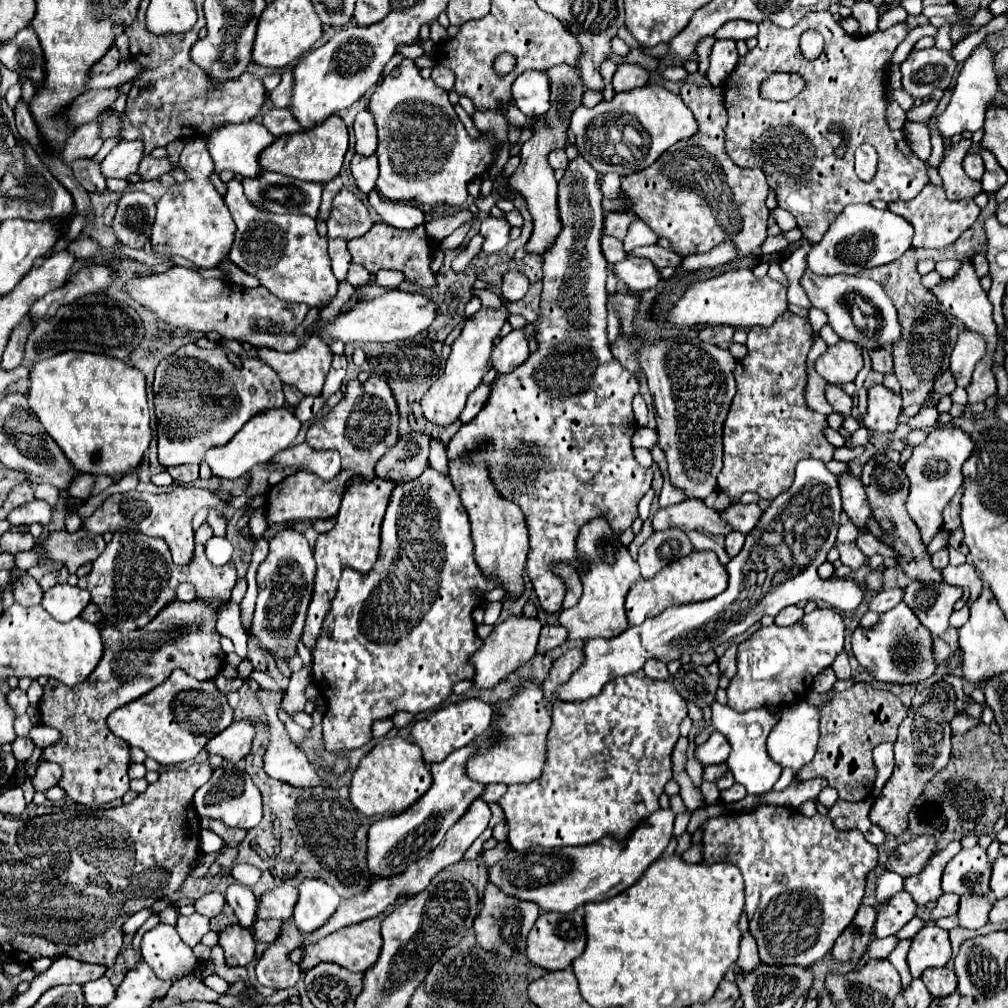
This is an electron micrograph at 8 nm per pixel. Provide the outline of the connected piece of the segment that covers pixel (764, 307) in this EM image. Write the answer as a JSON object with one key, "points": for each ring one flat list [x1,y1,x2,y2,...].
{"points":[[736,269,726,271,718,277,710,277,706,281,692,283,684,295,678,299,678,303,668,313,668,323,674,327,690,327,690,329,702,329,702,327,716,327,716,325,730,325,730,327,768,327,788,309,786,289,772,281,770,277,754,277,750,269]]}

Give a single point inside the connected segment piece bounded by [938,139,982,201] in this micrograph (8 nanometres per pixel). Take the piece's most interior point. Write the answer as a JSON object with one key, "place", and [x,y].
{"place":[958,185]}

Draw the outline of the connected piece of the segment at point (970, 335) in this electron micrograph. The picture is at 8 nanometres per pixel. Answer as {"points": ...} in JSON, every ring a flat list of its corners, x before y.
{"points":[[968,327,962,329,958,333,958,343,954,345,954,351,950,357,950,369,956,377,958,387,968,387,968,381,972,377,976,363,984,355,986,355,986,339]]}

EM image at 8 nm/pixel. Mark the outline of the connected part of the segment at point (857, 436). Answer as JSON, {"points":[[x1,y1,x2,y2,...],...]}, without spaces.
{"points":[[860,427,858,431,854,431,850,435,850,439,846,439,846,447,848,449,854,449,854,447,860,447,860,445,866,445,868,443,868,437,870,437,870,431,866,427]]}

